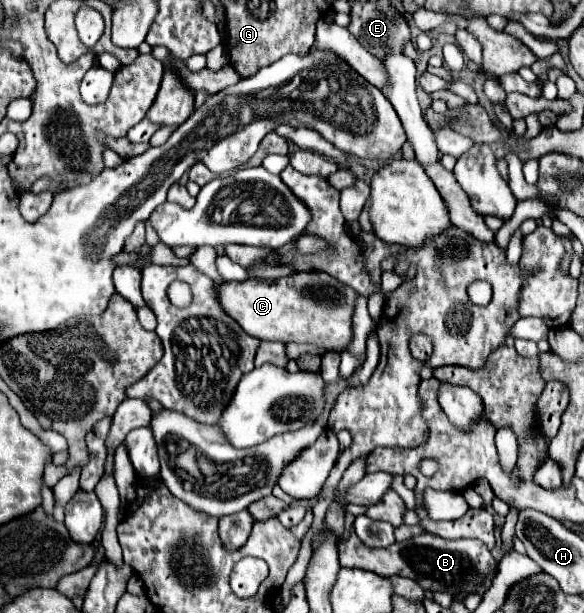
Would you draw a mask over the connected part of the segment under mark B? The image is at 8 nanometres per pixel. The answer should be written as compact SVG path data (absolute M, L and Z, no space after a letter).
M351 533L349 539L341 539L337 547L339 547L341 567L359 567L365 571L373 571L381 577L393 577L393 575L409 577L417 581L425 591L431 591L431 593L445 591L453 597L475 593L485 583L485 579L497 573L497 561L493 559L487 545L477 539L449 541L437 535L423 533L405 543L393 543L387 549L369 549L359 541L355 533Z

